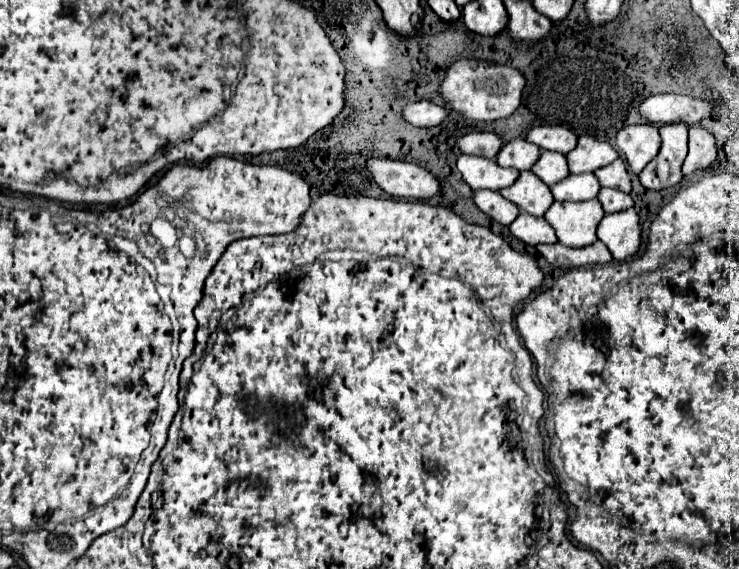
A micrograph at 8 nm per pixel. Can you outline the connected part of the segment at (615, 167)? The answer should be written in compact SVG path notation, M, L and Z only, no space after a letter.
M620 158L614 160L612 164L604 166L604 168L598 168L594 174L602 186L616 188L622 192L630 192L630 176L626 172L626 164Z

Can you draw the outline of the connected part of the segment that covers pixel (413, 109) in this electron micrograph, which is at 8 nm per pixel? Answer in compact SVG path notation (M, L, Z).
M420 100L420 102L410 102L402 108L402 116L406 122L410 122L412 126L420 126L420 128L432 128L444 122L444 118L450 114L450 110L446 106L436 106L428 100Z

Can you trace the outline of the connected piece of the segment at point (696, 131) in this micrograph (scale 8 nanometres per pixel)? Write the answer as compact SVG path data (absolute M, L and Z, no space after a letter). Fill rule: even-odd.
M690 126L690 150L684 160L682 172L690 174L694 170L708 168L714 160L716 160L714 136L700 126Z

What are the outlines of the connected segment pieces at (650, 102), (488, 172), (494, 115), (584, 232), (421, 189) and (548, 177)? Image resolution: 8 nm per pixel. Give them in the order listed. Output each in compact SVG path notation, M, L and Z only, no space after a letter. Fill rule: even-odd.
M658 94L658 96L648 96L640 104L638 112L650 124L684 122L690 126L706 118L712 112L712 104L680 94Z
M460 156L456 160L456 168L462 174L462 180L472 188L490 188L490 190L502 190L506 186L512 186L518 178L516 168L502 168L490 158L480 156Z
M460 58L448 66L446 76L438 86L438 92L442 94L446 106L452 112L464 116L466 120L494 122L500 118L508 118L520 106L524 86L524 74L518 68L506 64L492 64L486 60L480 62L474 58Z
M596 198L586 202L552 202L544 214L564 246L588 246L596 242L596 226L602 216L602 204Z
M370 158L366 160L366 170L380 190L392 198L426 200L434 194L440 194L438 180L424 168L410 162Z
M548 150L540 154L536 164L530 168L530 172L534 172L546 186L556 184L570 174L568 164L566 164L566 156L560 152L548 152Z

